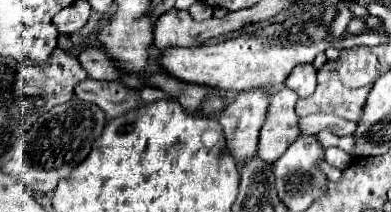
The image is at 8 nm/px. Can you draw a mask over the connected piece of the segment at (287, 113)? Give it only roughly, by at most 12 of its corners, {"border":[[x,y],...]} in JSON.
{"border":[[287,86],[273,94],[259,156],[275,162],[301,136]]}

